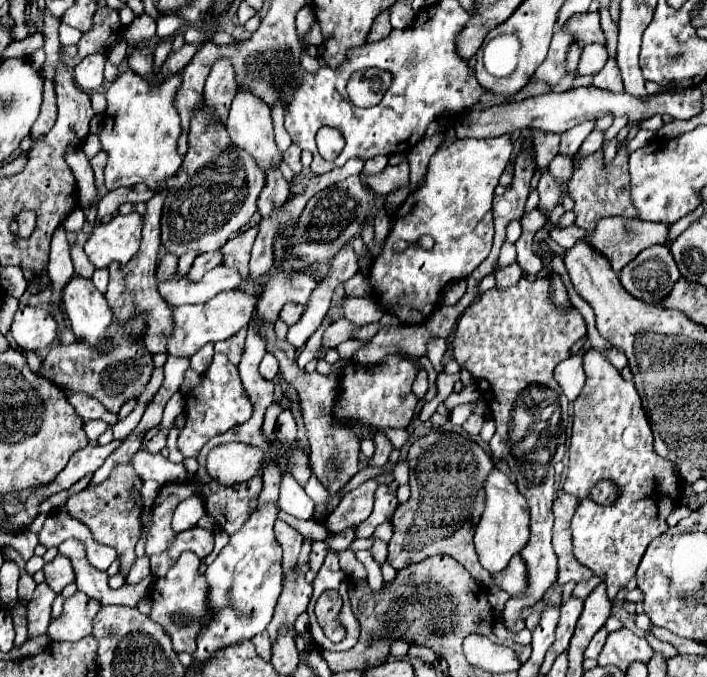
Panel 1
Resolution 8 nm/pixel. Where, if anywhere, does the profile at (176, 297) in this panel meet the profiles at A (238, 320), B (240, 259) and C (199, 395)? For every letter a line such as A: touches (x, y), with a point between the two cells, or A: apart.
A: touches (206, 301)
B: touches (236, 270)
C: apart

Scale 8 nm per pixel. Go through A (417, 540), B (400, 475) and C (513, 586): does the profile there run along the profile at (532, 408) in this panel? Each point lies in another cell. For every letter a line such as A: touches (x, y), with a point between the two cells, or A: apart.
A: touches (503, 607)
B: apart
C: touches (526, 577)

